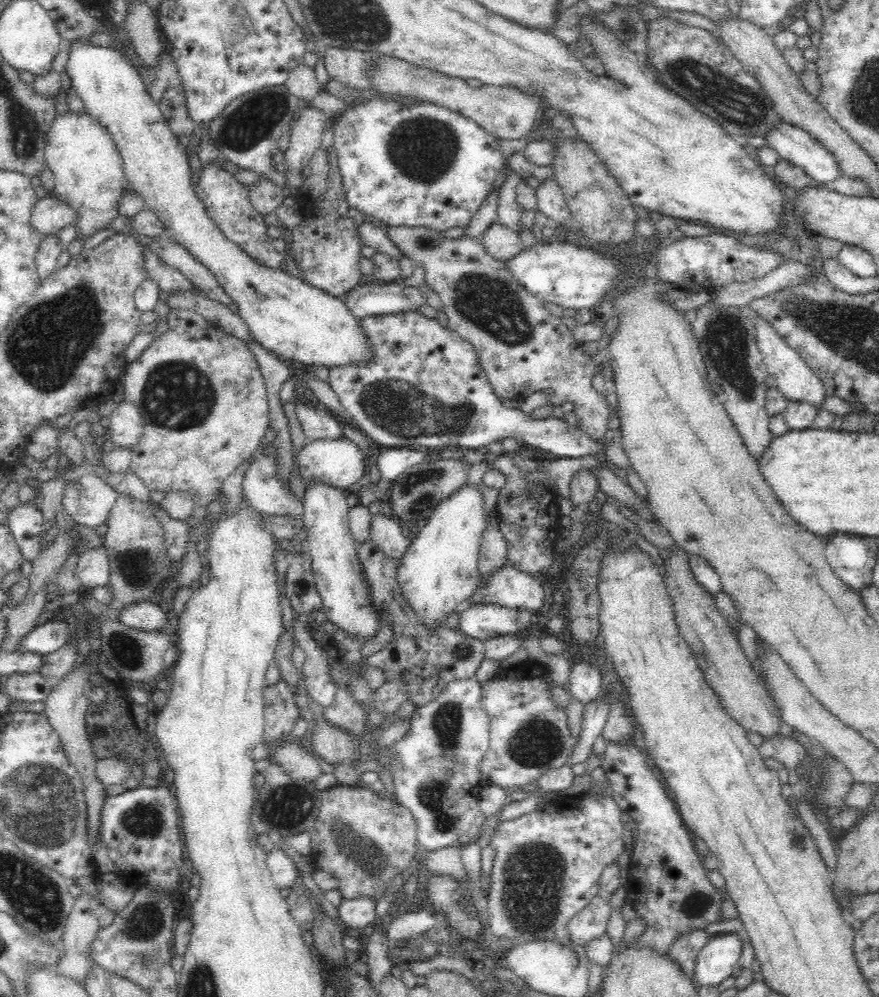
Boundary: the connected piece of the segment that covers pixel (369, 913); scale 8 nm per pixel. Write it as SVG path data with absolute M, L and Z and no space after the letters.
M360 897L354 900L343 899L336 907L340 925L343 928L352 929L375 925L377 923L375 906L376 901L372 901L368 897Z

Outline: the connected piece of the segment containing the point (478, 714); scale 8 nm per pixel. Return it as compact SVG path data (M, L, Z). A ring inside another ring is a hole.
M475 677L449 682L446 686L444 686L444 688L442 688L442 690L440 690L440 694L438 694L434 700L430 700L430 702L424 704L424 706L419 706L419 708L416 709L416 712L411 718L410 727L407 730L407 733L400 740L394 742L394 744L390 744L390 746L387 746L386 748L375 747L375 760L380 762L384 771L392 777L398 803L401 806L408 808L408 811L414 816L418 828L417 842L418 845L424 846L425 849L437 850L450 848L450 846L461 848L461 840L463 839L463 836L469 834L472 825L480 814L479 802L481 798L481 791L486 784L485 778L481 775L480 763L488 750L490 734L489 718L486 712L484 712L484 709L481 707L481 688L482 685L476 681Z

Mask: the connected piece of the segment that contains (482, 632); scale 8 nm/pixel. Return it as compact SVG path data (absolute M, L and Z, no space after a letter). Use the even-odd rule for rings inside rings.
M481 602L459 613L460 633L485 641L504 634L521 634L532 624L530 611L511 609L499 604Z

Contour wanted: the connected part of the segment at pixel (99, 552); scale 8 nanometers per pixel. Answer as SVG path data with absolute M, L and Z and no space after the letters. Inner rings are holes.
M103 546L88 549L78 559L76 572L83 590L108 583L108 559Z

